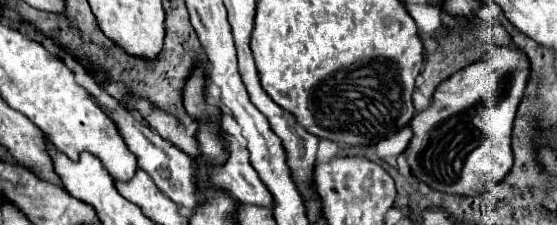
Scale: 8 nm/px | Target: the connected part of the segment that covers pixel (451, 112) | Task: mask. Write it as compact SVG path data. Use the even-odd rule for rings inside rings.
M495 46L479 62L437 86L431 106L415 114L409 124L413 138L405 158L421 182L439 192L477 196L505 178L513 166L511 130L529 72L529 58L523 50Z

